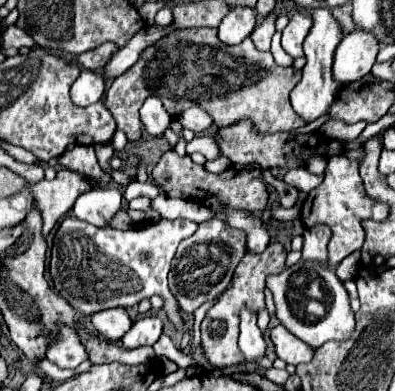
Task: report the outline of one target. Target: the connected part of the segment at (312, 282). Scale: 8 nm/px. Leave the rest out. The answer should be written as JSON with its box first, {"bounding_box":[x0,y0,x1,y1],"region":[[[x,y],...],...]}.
{"bounding_box":[267,260,355,350],"region":[[[301,260],[299,264],[285,268],[281,274],[269,276],[267,288],[273,292],[279,322],[313,350],[317,350],[329,340],[349,338],[355,328],[353,310],[349,306],[349,294],[343,288],[343,282],[333,270],[323,268],[317,262]]]}

